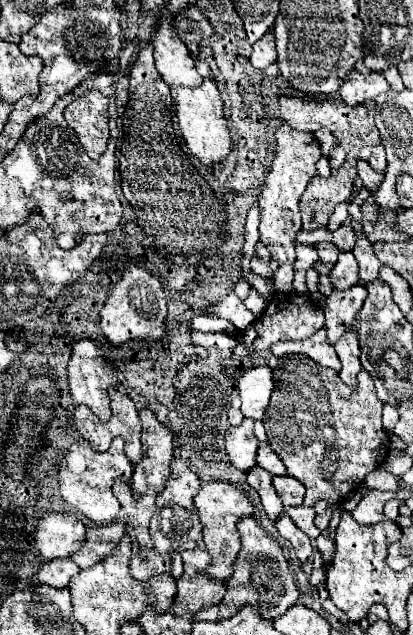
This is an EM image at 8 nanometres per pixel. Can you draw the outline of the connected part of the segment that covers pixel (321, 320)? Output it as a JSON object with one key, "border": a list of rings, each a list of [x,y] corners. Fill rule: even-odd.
{"border":[[[290,292],[288,296],[286,294],[274,294],[270,298],[270,304],[268,304],[264,316],[268,318],[266,322],[264,320],[256,320],[254,322],[254,326],[258,330],[256,342],[253,342],[249,348],[244,346],[242,342],[238,342],[238,346],[234,348],[236,354],[240,354],[241,357],[250,355],[250,357],[263,357],[268,359],[272,344],[276,344],[280,340],[302,340],[302,338],[308,338],[314,332],[318,332],[325,323],[324,313],[318,308],[318,304],[312,298],[302,296],[302,294],[294,294],[294,292]],[[260,324],[266,324],[266,326],[260,326]]]}

